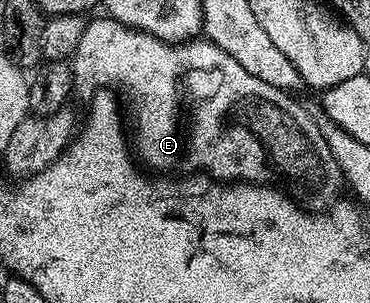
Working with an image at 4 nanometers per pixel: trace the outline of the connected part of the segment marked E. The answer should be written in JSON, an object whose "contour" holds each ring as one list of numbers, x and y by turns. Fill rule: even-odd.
{"contour":[[101,17,96,19,95,22,93,20,87,21,84,36,72,55,73,89,77,93,79,90,84,96,83,99,86,100,93,98,95,93,103,87,113,88,121,95,124,102,124,97,126,97,126,102,130,105,131,112,134,113,132,146,140,159,141,165,147,171,159,170,162,173,159,175,162,176,190,176,195,172,205,172,215,180,254,180,259,177,257,174,262,174,265,170,271,170,274,174,287,174,298,186,307,186,310,190,322,190,323,196,326,198,332,197,341,186,344,186,342,169,336,164,336,156,332,156,332,148,328,148,328,140,324,140,321,125,317,121,314,123,313,116,287,91,272,88,272,84,264,84,264,80,256,80,256,76,244,72,244,68,240,68,240,64,236,64,236,60,232,60,232,56,228,56,228,52,221,50,215,42,209,40,161,42,156,36,146,34,142,30,131,30,129,26,117,22,114,18]]}

